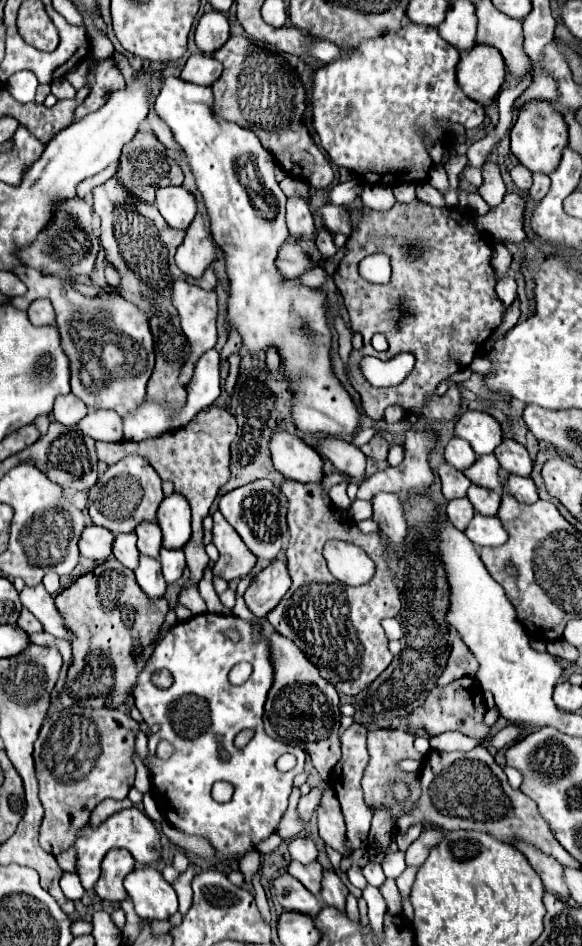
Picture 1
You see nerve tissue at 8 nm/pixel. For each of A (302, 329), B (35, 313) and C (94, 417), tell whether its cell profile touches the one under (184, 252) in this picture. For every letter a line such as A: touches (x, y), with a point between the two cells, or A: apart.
A: touches (213, 241)
B: apart
C: apart

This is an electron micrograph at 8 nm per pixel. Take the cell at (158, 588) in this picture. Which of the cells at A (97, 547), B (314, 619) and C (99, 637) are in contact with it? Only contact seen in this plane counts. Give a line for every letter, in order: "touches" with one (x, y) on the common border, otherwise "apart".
A: apart
B: apart
C: touches (143, 591)

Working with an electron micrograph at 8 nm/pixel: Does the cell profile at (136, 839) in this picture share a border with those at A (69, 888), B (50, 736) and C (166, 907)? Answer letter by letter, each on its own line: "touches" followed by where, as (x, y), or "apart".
A: touches (80, 881)
B: touches (78, 834)
C: touches (145, 865)

